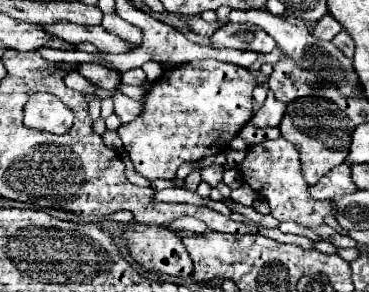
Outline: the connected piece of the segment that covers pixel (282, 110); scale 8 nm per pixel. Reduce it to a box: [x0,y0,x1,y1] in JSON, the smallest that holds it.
[252,90,286,128]

